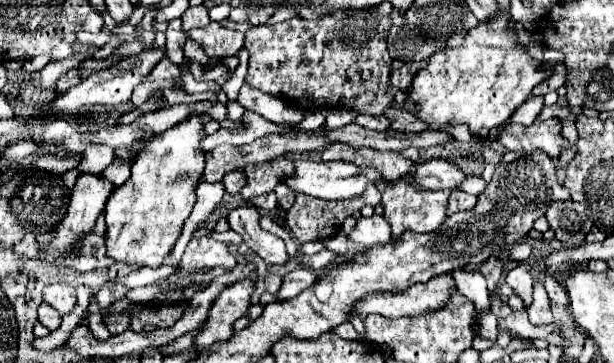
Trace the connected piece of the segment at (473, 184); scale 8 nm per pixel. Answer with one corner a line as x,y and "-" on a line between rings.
467,177
458,187
458,189
468,194
478,196
485,190
486,185
485,180
481,177

